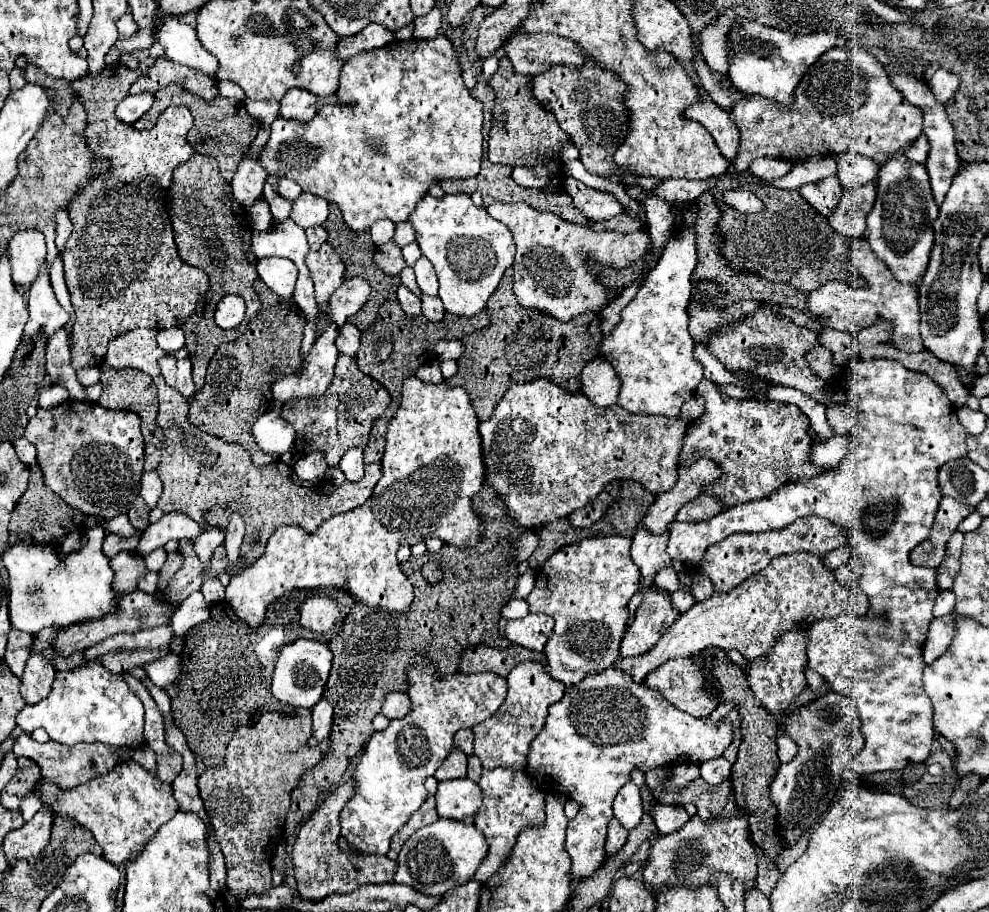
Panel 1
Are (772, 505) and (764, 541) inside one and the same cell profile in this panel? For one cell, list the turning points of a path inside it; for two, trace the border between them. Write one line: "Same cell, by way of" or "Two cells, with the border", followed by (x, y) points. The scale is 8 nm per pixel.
Two cells, with the border (710, 548), (717, 542), (737, 532), (749, 531), (759, 533), (761, 530), (781, 529), (799, 518), (806, 517)

